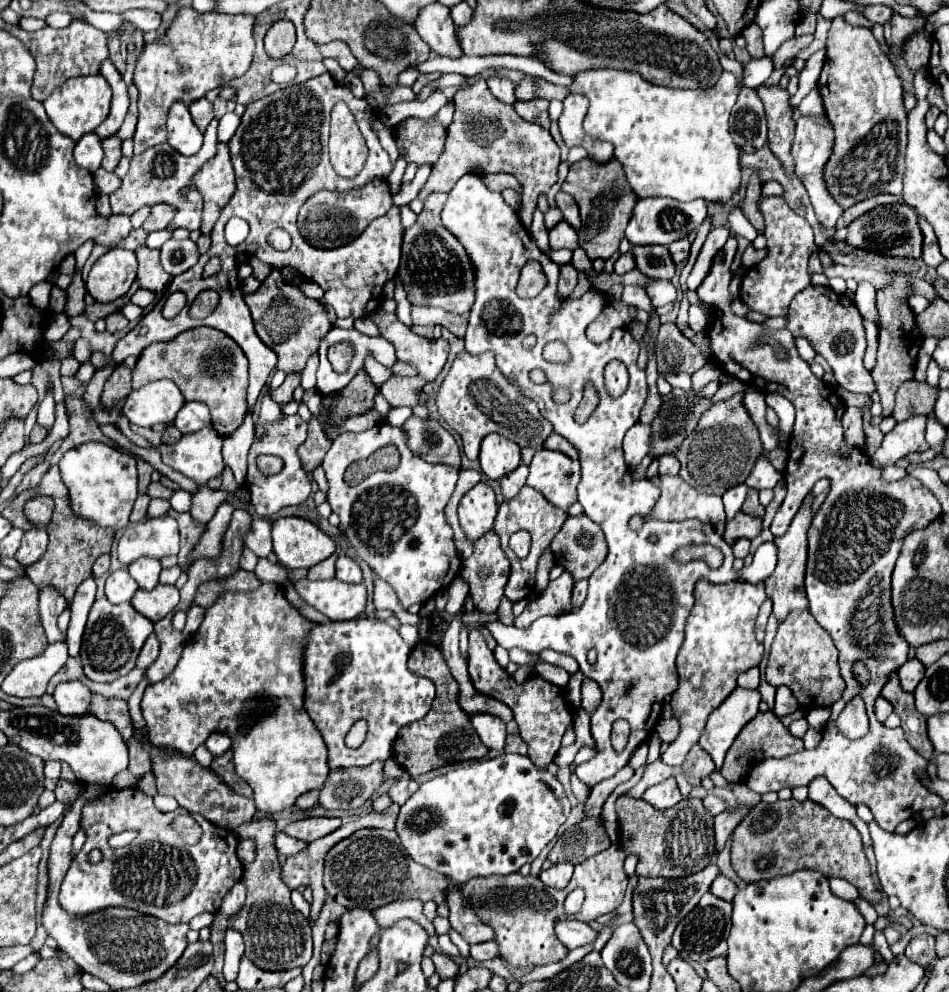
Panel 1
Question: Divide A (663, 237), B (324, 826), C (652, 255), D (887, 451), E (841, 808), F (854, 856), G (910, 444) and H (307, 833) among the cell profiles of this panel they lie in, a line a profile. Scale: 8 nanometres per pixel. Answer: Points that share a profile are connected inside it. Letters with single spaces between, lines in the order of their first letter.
A
B H
C
D G
E
F

